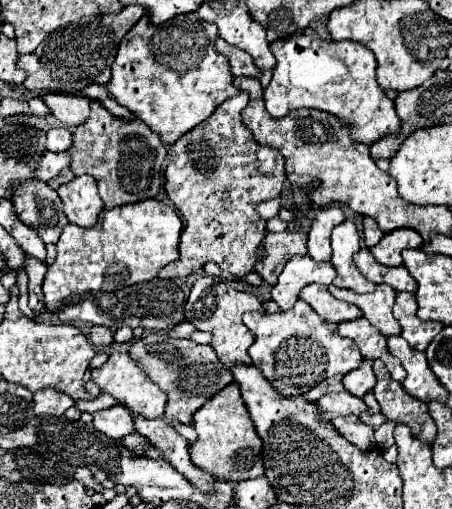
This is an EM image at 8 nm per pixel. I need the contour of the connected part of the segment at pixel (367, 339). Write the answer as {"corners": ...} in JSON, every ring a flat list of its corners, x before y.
{"corners":[[361,317,359,321,343,321,337,327,341,337,349,337,359,345,361,355,365,359,381,359,395,381,405,379,405,369,401,367,399,359,389,353,387,339,365,317]]}

